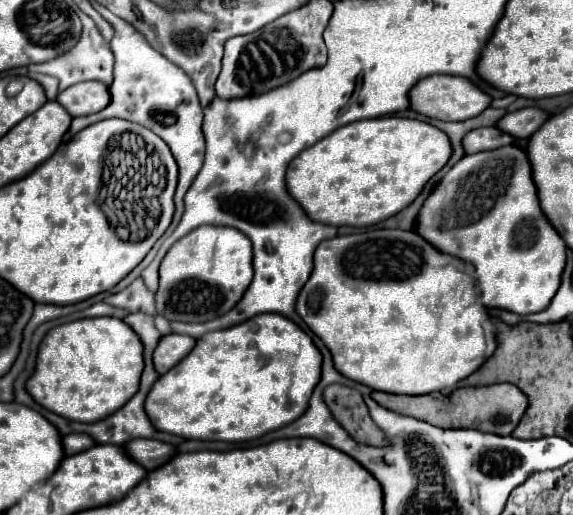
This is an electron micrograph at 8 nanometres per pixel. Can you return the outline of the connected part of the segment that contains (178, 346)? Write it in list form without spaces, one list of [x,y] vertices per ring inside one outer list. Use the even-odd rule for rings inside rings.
[[[170,333],[170,335],[162,337],[154,351],[156,371],[160,375],[164,375],[164,371],[170,371],[172,367],[176,367],[176,363],[180,363],[184,359],[184,355],[188,355],[188,351],[192,351],[194,345],[196,345],[196,339],[192,339],[188,335]]]

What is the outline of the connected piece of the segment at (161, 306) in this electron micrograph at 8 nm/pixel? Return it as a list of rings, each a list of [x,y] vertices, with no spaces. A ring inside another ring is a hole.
[[[200,225],[176,241],[160,265],[158,313],[170,321],[210,321],[228,313],[252,281],[252,243],[238,229]]]

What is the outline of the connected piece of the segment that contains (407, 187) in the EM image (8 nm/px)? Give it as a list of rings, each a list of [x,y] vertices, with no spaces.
[[[402,117],[364,119],[332,131],[328,137],[302,151],[288,167],[288,191],[302,203],[312,221],[336,227],[370,227],[406,209],[450,157],[452,145],[448,135],[430,123]]]

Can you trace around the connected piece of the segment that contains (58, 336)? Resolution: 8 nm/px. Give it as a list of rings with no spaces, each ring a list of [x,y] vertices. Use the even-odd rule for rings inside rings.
[[[116,317],[80,319],[48,331],[40,343],[36,371],[28,379],[26,389],[42,407],[50,409],[52,413],[80,423],[96,423],[96,419],[112,415],[112,411],[118,411],[124,407],[124,403],[128,403],[128,399],[132,399],[136,387],[140,387],[140,371],[144,371],[144,351],[140,351],[140,339],[128,331],[128,323]]]

